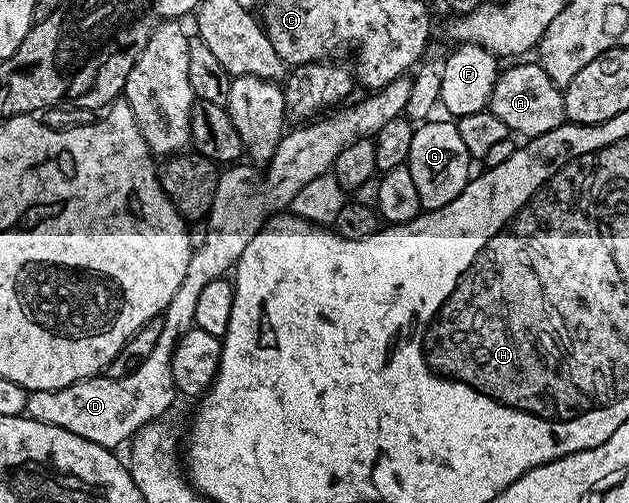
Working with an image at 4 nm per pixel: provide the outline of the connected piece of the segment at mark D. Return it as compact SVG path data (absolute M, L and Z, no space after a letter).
M411 76L399 77L383 89L369 92L365 101L360 101L341 113L333 112L323 116L326 118L322 121L316 119L296 127L293 133L292 130L285 132L274 155L266 162L268 170L264 177L256 178L251 164L236 163L225 168L228 170L225 173L223 170L216 178L214 203L203 226L204 242L195 246L190 267L186 267L186 279L182 279L182 287L174 291L174 299L170 299L170 303L164 308L162 335L158 335L158 344L154 351L150 351L146 363L142 363L142 367L122 379L97 375L87 377L70 387L29 392L27 416L54 427L66 427L66 431L74 431L74 435L111 449L118 448L123 442L125 444L142 426L163 418L166 415L164 413L178 400L172 370L172 352L178 339L194 326L194 310L198 308L198 295L202 295L202 287L225 276L269 217L287 210L294 195L298 195L298 191L302 191L302 187L306 187L310 179L318 179L329 172L334 159L338 159L338 155L342 155L342 151L346 151L350 143L375 138L377 131L390 123L390 119L401 116L408 108L411 86Z

